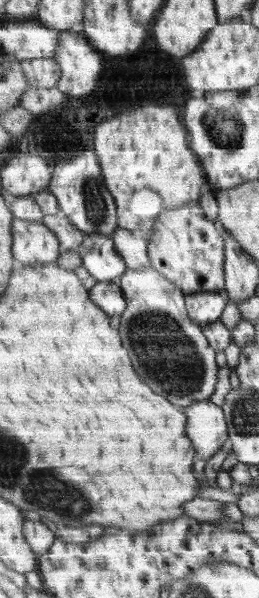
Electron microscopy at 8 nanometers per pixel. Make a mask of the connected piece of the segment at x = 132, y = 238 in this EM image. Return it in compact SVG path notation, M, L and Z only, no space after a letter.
M118 227L113 239L128 269L140 270L152 266L152 259L148 255L148 241L140 233Z

